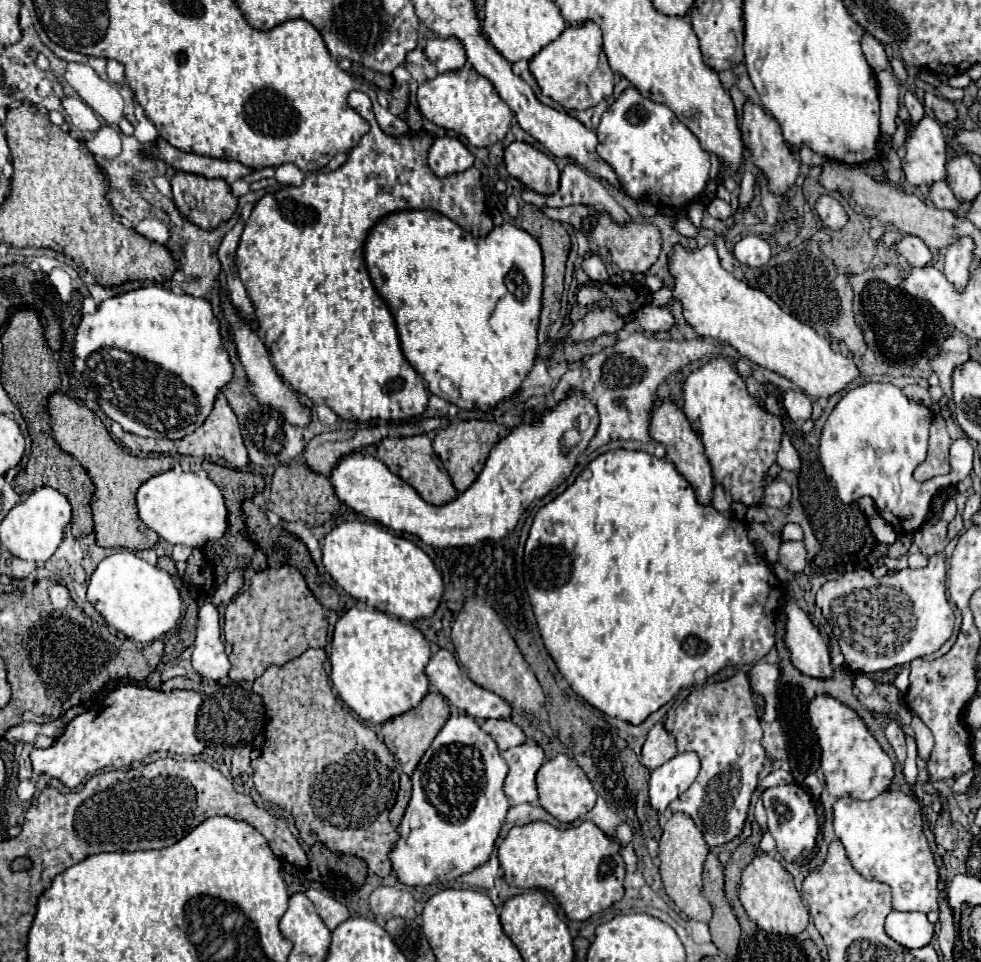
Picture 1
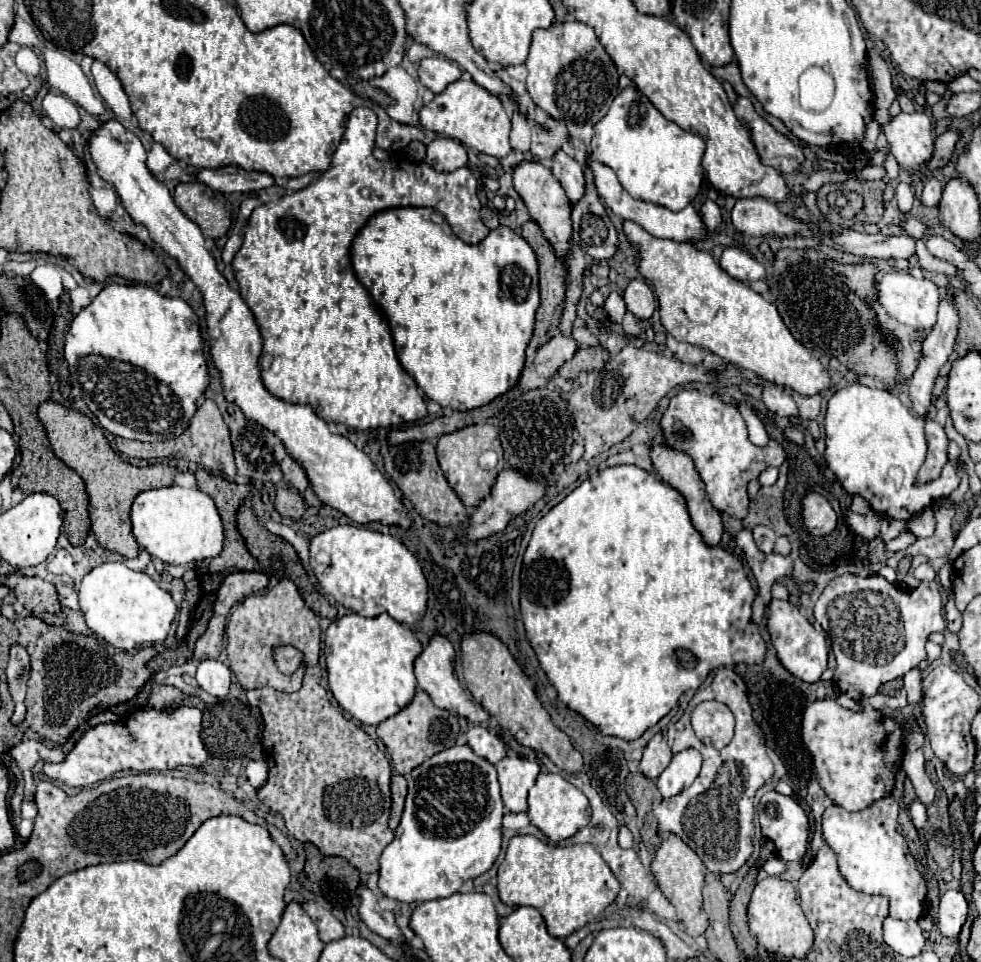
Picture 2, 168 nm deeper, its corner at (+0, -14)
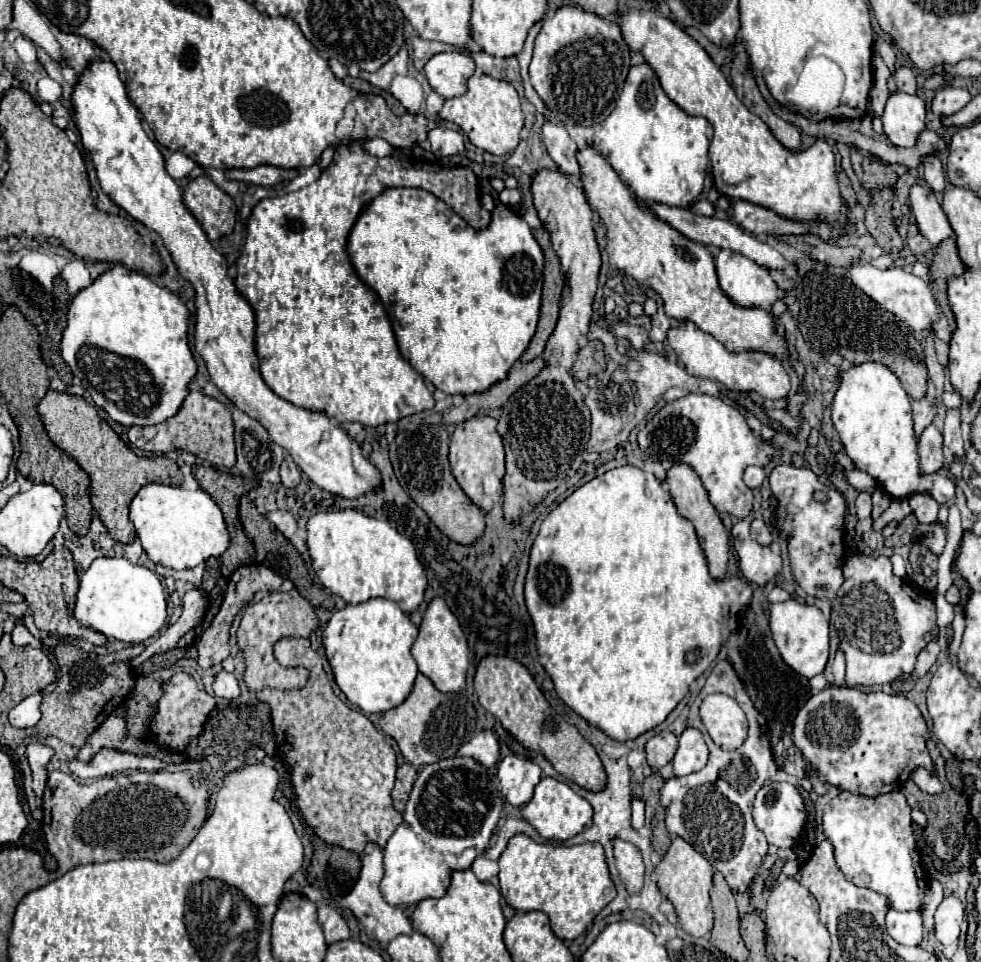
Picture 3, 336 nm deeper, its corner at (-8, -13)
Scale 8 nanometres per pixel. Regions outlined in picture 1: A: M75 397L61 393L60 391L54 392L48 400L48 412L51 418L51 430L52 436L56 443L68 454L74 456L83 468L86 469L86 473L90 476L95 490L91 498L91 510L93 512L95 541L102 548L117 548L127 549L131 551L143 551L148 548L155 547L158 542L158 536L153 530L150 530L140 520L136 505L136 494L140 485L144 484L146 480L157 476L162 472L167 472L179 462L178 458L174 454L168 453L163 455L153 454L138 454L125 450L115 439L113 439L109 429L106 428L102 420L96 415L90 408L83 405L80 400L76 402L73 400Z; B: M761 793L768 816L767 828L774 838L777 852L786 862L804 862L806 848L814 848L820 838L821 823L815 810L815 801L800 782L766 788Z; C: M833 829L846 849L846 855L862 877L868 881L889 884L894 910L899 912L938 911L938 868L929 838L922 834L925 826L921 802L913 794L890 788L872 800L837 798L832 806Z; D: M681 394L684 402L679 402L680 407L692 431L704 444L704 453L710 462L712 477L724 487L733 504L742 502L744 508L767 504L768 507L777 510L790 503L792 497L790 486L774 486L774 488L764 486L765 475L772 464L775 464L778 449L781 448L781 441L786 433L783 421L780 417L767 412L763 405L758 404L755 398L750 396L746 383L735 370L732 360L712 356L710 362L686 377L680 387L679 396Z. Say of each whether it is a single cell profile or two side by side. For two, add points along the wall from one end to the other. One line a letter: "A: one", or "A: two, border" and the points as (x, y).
A: one
B: one
C: one
D: one

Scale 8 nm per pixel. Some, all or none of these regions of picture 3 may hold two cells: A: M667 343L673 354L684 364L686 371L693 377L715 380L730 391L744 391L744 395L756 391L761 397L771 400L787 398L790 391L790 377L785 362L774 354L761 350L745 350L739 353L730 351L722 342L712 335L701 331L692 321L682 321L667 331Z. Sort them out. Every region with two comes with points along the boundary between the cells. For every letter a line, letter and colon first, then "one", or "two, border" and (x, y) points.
A: one

